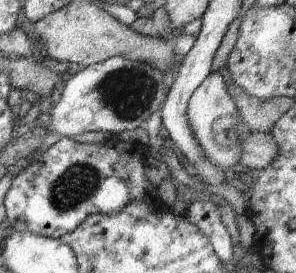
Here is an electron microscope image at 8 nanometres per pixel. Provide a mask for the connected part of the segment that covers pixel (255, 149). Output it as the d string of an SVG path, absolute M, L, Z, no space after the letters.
M252 132L248 137L244 137L241 143L239 163L255 173L268 167L278 153L277 141L270 132Z

